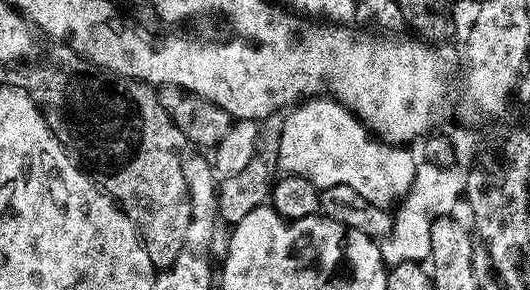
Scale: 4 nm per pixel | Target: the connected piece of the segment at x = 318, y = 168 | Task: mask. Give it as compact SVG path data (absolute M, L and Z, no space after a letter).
M309 98L298 103L288 115L283 119L283 138L279 138L279 168L282 173L299 174L319 190L351 186L368 202L384 206L396 205L411 190L418 161L413 160L408 152L410 149L377 139L338 100Z

